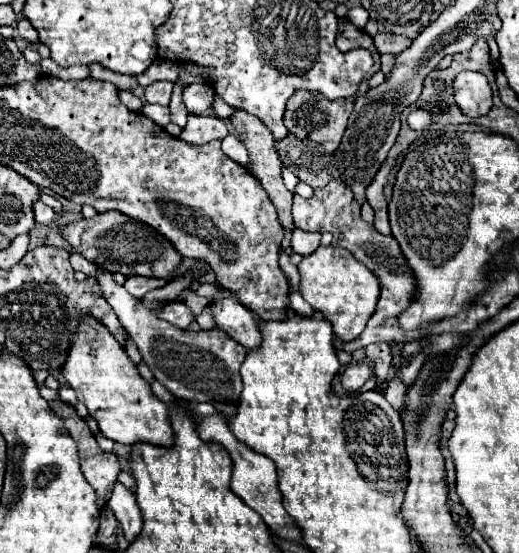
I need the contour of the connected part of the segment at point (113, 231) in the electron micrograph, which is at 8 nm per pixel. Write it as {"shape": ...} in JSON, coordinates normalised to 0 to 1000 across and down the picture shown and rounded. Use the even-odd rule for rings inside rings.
{"shape":[[[206,382],[183,389],[179,396],[156,396],[148,403],[137,403],[125,410],[121,429],[168,472],[210,486],[214,494],[229,490],[237,497],[279,497],[333,508],[337,490],[353,472],[353,465],[345,465],[345,454],[337,454],[326,432],[306,425],[306,418],[299,418],[295,410],[283,410],[264,396],[237,389],[233,382]]]}

